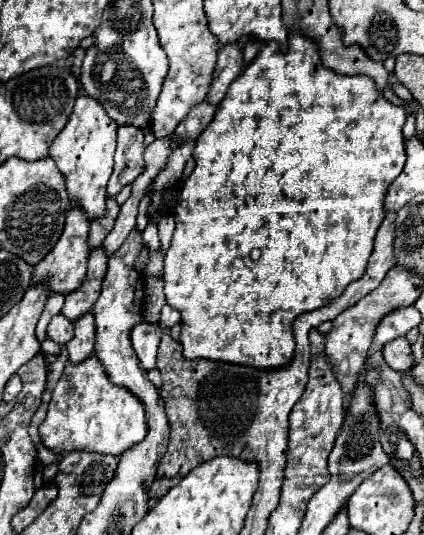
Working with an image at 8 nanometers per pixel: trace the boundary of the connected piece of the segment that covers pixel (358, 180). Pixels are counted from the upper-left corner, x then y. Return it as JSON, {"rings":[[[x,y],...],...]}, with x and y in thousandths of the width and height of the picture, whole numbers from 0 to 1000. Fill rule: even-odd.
{"rings":[[[684,58],[679,65],[679,95],[660,95],[651,77],[637,77],[618,88],[618,95],[585,118],[571,140],[542,159],[528,189],[514,196],[514,207],[500,230],[472,249],[462,260],[453,293],[462,301],[458,320],[434,338],[420,379],[410,391],[415,428],[406,443],[406,458],[387,484],[387,551],[392,566],[429,589],[429,626],[425,641],[434,649],[434,667],[443,671],[505,671],[533,679],[566,682],[604,682],[618,690],[646,690],[675,682],[693,660],[693,626],[689,626],[689,596],[708,585],[736,581],[792,559],[825,525],[854,518],[858,495],[877,473],[882,439],[906,413],[906,368],[920,342],[948,323],[958,305],[958,275],[948,237],[958,230],[958,204],[925,196],[892,170],[887,155],[873,144],[849,140],[802,140],[783,129],[769,129],[755,114],[745,77],[717,69],[708,58]]]}

